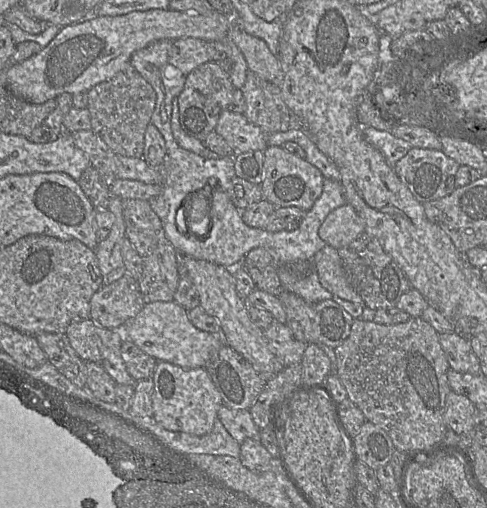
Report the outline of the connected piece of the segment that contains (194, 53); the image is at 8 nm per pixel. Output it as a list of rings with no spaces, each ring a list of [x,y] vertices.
[[[198,38],[174,40],[168,53],[168,62],[186,76],[200,65],[211,61],[207,46],[207,41]]]

